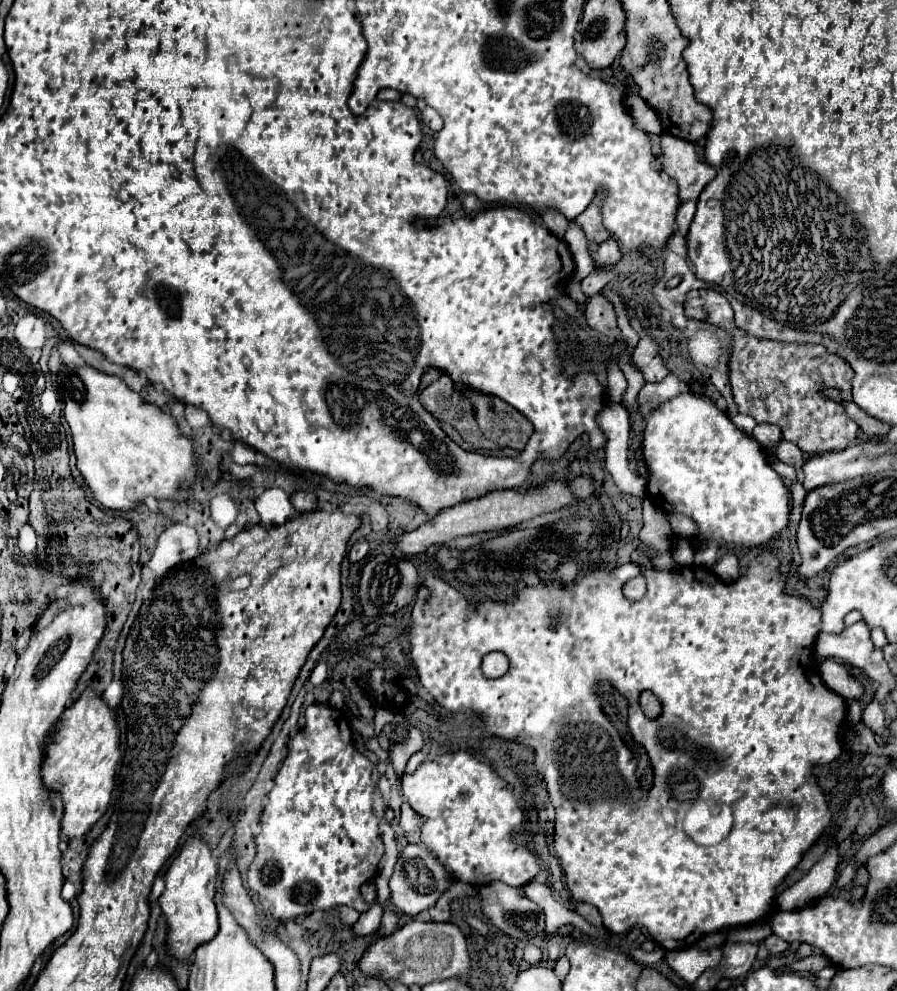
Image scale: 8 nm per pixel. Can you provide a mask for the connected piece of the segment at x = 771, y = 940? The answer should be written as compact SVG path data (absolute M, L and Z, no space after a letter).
M770 935L770 937L766 937L764 939L764 945L766 945L766 949L768 949L768 953L772 953L772 955L776 955L776 953L782 953L782 951L786 951L788 949L788 943L784 941L784 939L780 939L778 935Z

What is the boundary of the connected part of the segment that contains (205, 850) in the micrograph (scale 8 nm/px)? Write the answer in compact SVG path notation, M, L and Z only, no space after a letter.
M194 833L182 845L178 857L168 867L166 889L160 895L160 907L168 921L168 949L174 957L190 957L198 945L210 941L218 931L218 917L214 905L214 893L218 883L218 863L212 857L212 849L200 833Z

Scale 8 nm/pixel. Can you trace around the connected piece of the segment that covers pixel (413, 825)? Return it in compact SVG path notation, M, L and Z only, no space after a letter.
M408 801L402 803L400 807L402 815L400 815L400 827L408 833L408 831L420 831L422 827L422 817L418 813L414 813L414 809L408 805Z

